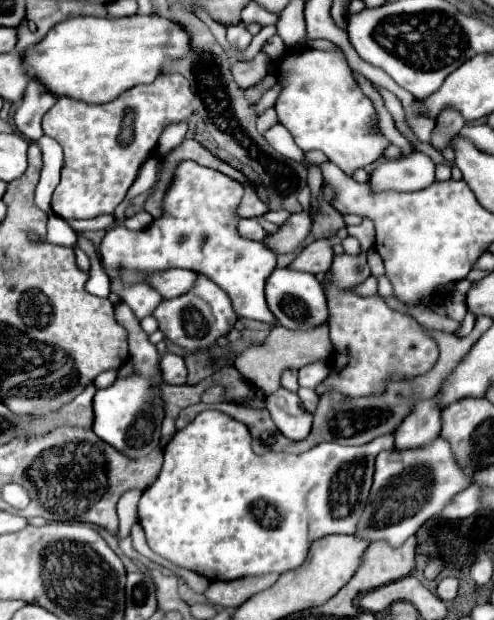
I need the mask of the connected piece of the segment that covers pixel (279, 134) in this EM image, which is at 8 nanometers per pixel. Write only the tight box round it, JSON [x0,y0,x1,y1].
[265,124,303,162]

